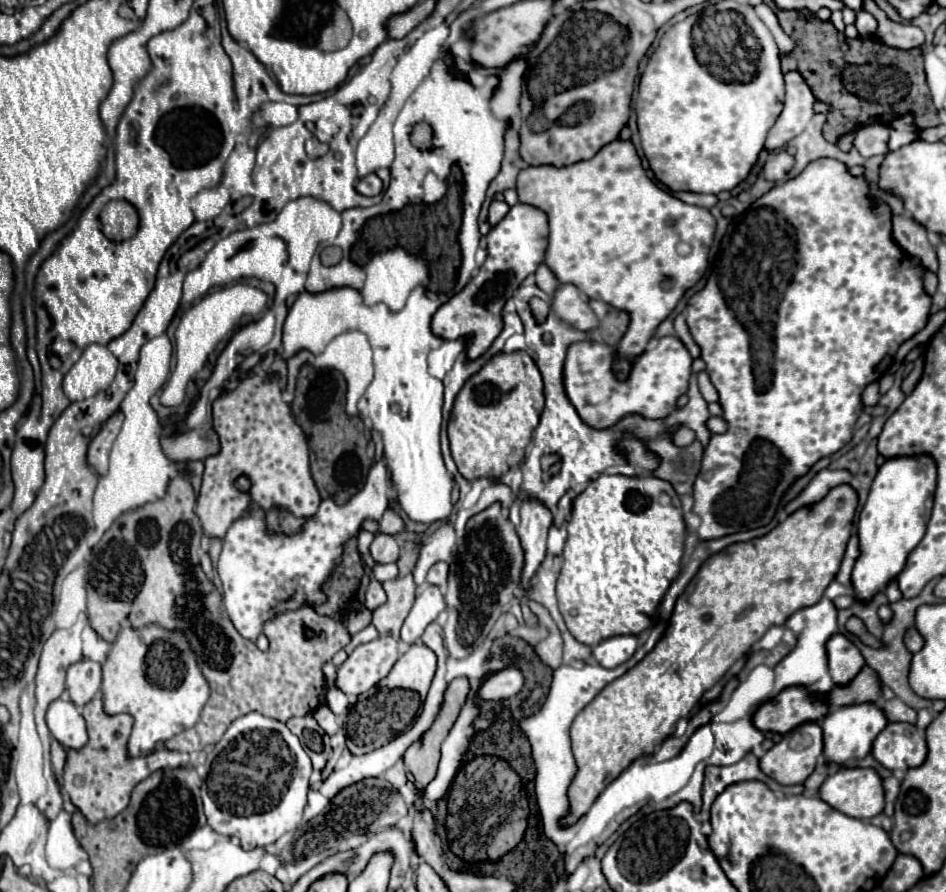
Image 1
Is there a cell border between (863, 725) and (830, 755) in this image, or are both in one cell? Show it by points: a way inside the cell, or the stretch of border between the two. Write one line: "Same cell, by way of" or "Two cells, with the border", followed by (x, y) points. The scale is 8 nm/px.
Same cell, by way of (837, 733)

